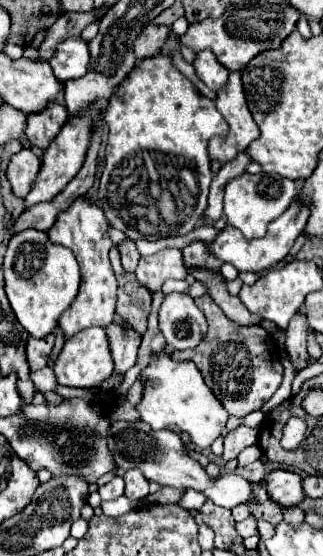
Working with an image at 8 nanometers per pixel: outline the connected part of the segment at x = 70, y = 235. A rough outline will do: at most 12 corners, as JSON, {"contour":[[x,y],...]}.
{"contour":[[88,198],[48,230],[74,252],[82,272],[64,340],[116,316],[108,220]]}

